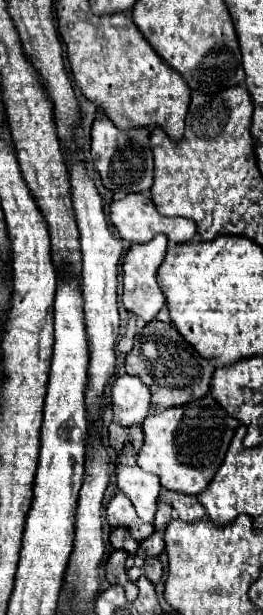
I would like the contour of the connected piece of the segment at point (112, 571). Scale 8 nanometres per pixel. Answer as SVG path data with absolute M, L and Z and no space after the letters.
M114 551L106 563L106 579L114 585L122 585L126 587L126 583L130 581L128 575L126 575L126 569L124 569L124 563L126 563L126 553L124 551Z

